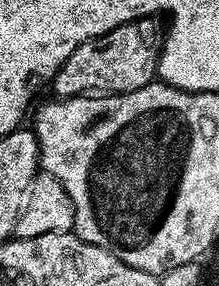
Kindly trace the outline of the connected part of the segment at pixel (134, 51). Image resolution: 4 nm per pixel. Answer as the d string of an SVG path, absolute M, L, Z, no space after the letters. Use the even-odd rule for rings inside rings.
M153 18L132 20L123 26L115 26L115 30L107 34L99 34L99 38L83 42L83 46L79 46L54 74L51 81L51 88L57 91L54 93L58 97L112 94L139 90L139 86L154 83L159 72L163 43L163 32L157 29L157 22Z

